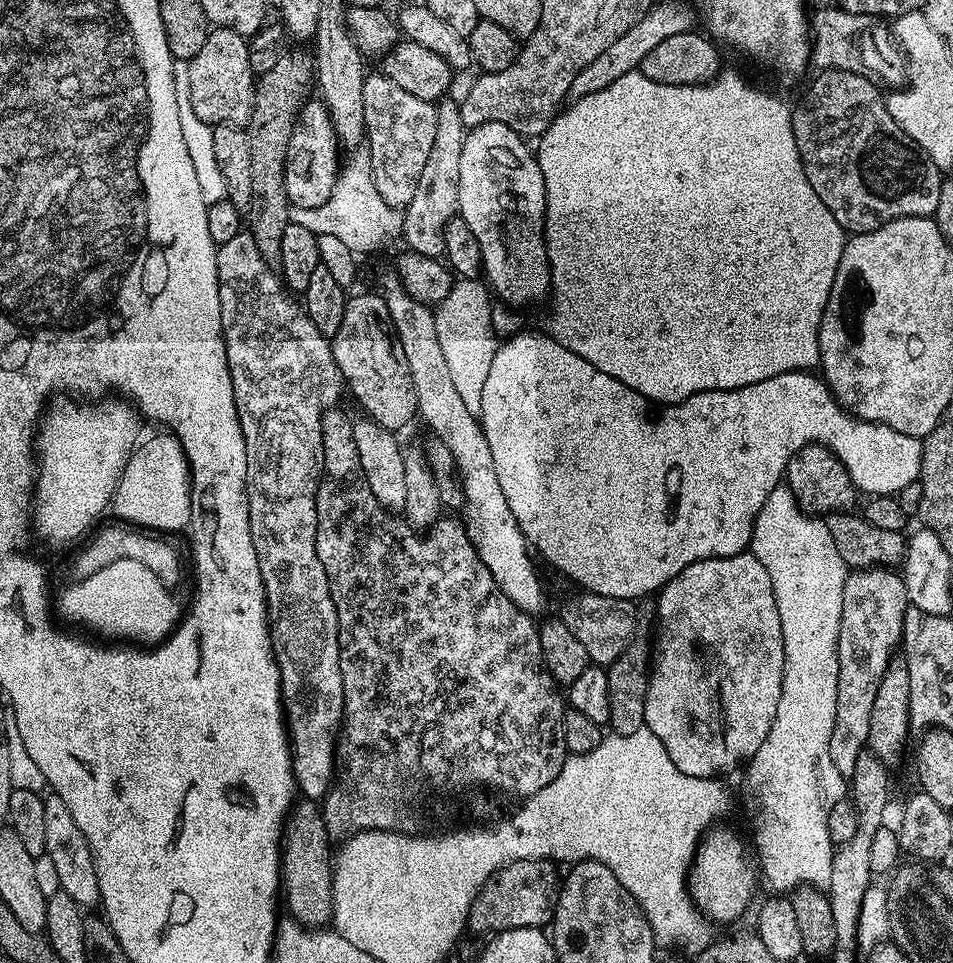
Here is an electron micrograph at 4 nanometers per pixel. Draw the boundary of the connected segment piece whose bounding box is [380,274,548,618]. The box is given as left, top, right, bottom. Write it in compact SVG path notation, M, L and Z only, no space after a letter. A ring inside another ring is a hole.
M391 275L380 280L384 287L382 295L390 310L398 342L402 342L406 366L410 366L410 382L414 382L419 419L428 423L435 439L449 447L456 463L456 473L464 495L464 529L468 531L468 538L478 558L486 564L486 570L494 574L494 582L500 587L502 594L506 594L506 598L510 598L510 602L527 616L539 617L539 612L547 606L548 600L544 597L544 588L540 585L540 576L536 573L535 562L532 561L533 553L520 532L514 514L510 514L510 505L506 502L506 494L502 494L498 474L494 474L494 462L490 458L490 446L484 437L484 429L480 427L477 417L466 410L457 388L454 387L454 381L450 378L450 369L446 367L446 357L442 355L442 346L438 342L435 311L429 305L410 298L399 275Z

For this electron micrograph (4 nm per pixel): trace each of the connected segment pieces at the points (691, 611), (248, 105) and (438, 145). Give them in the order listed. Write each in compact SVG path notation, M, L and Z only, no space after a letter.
M745 550L745 551L742 551L742 552L739 552L739 553L738 553L738 554L734 554L734 555L733 555L733 556L715 556L715 557L714 557L714 558L710 558L710 559L709 559L709 560L696 560L696 561L695 561L695 562L694 562L694 563L692 563L692 564L691 564L691 565L690 565L690 566L686 566L686 570L682 570L682 574L678 574L678 575L677 575L677 576L675 576L675 577L674 577L674 578L673 578L673 580L672 580L672 581L670 581L670 582L669 582L669 584L666 584L666 585L664 585L664 587L663 587L663 588L661 588L661 589L660 589L660 591L659 591L659 593L658 593L658 599L660 599L660 601L658 601L658 602L657 602L657 604L656 604L656 644L655 644L655 640L654 640L654 647L653 647L653 648L652 648L652 649L651 649L651 652L650 652L650 671L649 671L649 674L648 674L648 689L647 689L647 690L646 690L646 702L647 702L647 703L648 703L648 709L647 709L647 710L646 710L646 714L645 714L645 715L644 715L644 722L645 722L645 725L646 725L646 727L647 727L647 728L648 728L648 729L650 729L650 730L651 730L651 732L652 732L652 733L653 733L653 734L655 734L655 736L656 736L656 737L657 737L657 738L658 738L658 742L662 742L662 746L666 746L666 754L670 754L670 762L674 762L674 766L678 766L678 770L680 770L680 771L681 771L681 772L682 772L682 774L690 774L690 775L691 775L691 776L693 776L693 777L694 777L694 778L706 778L706 777L707 777L707 776L711 776L711 777L713 777L713 778L720 778L720 777L723 777L723 775L722 775L722 774L723 774L723 772L728 772L728 771L730 771L730 770L731 770L731 768L736 768L736 767L738 767L738 766L739 766L739 764L740 764L740 763L741 763L741 764L740 764L740 767L741 767L741 765L743 765L743 764L744 764L744 763L745 763L745 762L747 762L747 761L749 761L749 760L751 760L751 758L752 758L752 756L753 756L753 755L754 755L754 754L755 754L755 752L756 752L756 751L757 751L757 750L758 750L758 746L762 746L762 742L766 742L766 734L770 734L770 726L771 726L771 725L772 725L772 723L773 723L773 722L774 722L774 714L775 714L775 713L776 713L776 711L777 711L777 710L778 710L778 698L782 698L782 674L783 674L783 673L784 673L784 643L783 643L783 642L782 642L782 618L778 618L778 602L777 602L777 601L776 601L776 599L775 599L775 598L774 598L774 586L770 586L770 574L766 574L766 566L762 566L762 562L758 562L758 558L757 558L757 557L756 557L756 556L754 556L754 555L752 555L752 553L751 553L751 551L748 551L748 550Z
M213 27L206 38L206 46L202 46L202 50L198 50L198 54L194 54L194 58L187 63L190 66L190 106L194 106L194 114L198 114L202 122L213 126L247 125L252 117L256 93L247 39L229 28Z
M444 98L436 104L438 130L434 130L434 147L426 158L426 167L418 177L418 186L410 198L410 202L403 209L405 240L411 251L423 256L437 258L444 255L444 231L448 223L459 213L458 206L458 173L462 159L462 146L466 129L462 122L459 103L454 99Z

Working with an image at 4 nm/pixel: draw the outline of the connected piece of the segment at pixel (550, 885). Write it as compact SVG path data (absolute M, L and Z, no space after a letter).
M519 860L498 869L482 886L482 890L474 898L470 906L470 914L466 925L467 931L488 932L495 934L506 930L518 930L519 928L543 929L551 925L552 918L556 914L556 903L560 897L562 887L561 873L556 873L557 865L550 860Z

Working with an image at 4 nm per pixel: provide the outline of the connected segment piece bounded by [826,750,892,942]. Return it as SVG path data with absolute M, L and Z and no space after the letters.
M863 750L855 762L854 774L850 779L850 800L856 811L854 821L854 838L845 844L836 844L830 866L830 882L826 886L826 895L830 909L833 911L834 926L837 928L837 941L855 941L858 930L858 918L862 898L866 898L866 890L874 882L874 873L870 870L870 842L880 828L885 827L884 811L888 808L888 799L892 796L892 788L888 785L890 770L871 750Z

